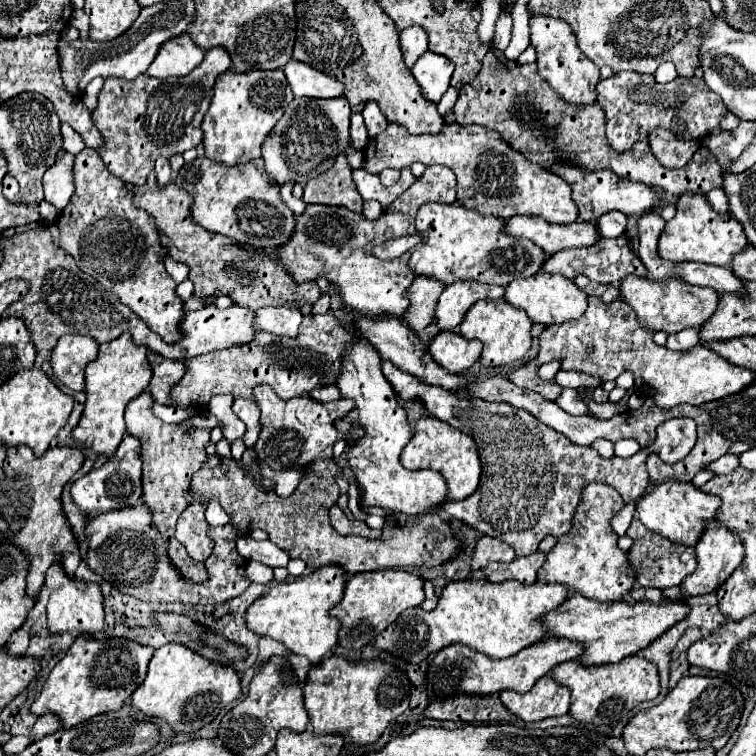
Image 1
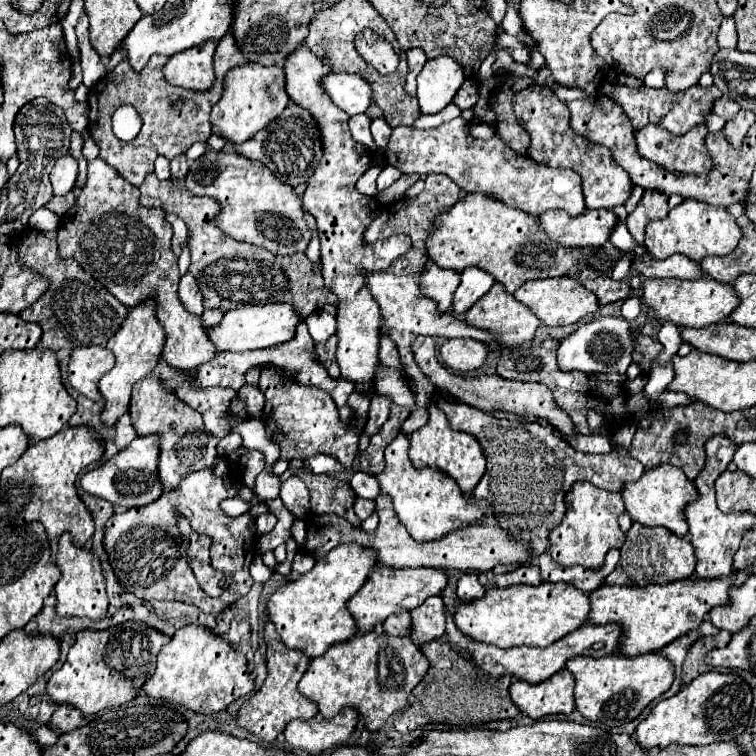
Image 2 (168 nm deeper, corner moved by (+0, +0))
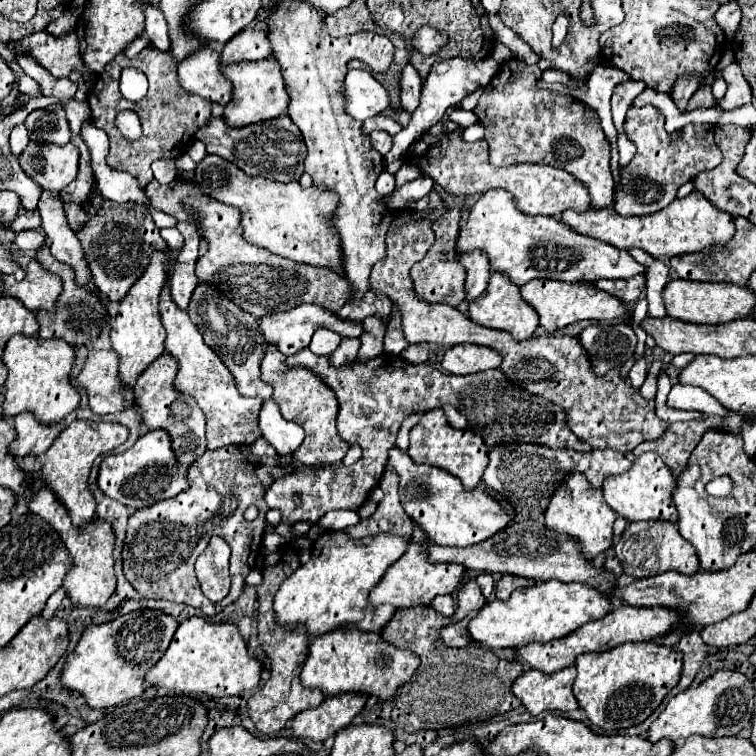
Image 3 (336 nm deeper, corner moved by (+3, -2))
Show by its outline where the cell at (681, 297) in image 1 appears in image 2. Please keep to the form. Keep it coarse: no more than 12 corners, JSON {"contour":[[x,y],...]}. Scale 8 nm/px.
{"contour":[[645,280],[655,320],[705,328],[735,308],[731,284]]}

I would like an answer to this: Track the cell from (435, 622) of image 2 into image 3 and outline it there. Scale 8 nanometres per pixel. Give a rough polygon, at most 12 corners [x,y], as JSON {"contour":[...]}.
{"contour":[[472,610],[464,620],[442,630],[448,646],[462,648],[470,642],[468,622],[478,614]]}

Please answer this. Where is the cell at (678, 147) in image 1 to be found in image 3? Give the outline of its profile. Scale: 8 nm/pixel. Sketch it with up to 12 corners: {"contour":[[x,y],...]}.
{"contour":[[630,106],[636,146],[620,168],[614,210],[666,208],[682,184],[722,162],[712,124],[674,140],[654,106]]}

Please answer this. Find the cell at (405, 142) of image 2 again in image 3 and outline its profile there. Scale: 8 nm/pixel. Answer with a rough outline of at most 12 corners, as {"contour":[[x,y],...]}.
{"contour":[[426,134],[408,160],[454,196],[494,188],[528,216],[584,212],[590,194],[546,164],[496,168],[486,140]]}

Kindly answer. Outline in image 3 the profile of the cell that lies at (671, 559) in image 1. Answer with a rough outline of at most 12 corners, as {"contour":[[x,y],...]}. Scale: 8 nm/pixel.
{"contour":[[630,522],[614,550],[634,580],[700,570],[674,522]]}

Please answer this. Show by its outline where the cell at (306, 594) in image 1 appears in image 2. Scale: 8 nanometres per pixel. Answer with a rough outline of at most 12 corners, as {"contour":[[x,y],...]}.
{"contour":[[341,544],[277,588],[267,616],[309,658],[357,632],[347,600],[375,552]]}

